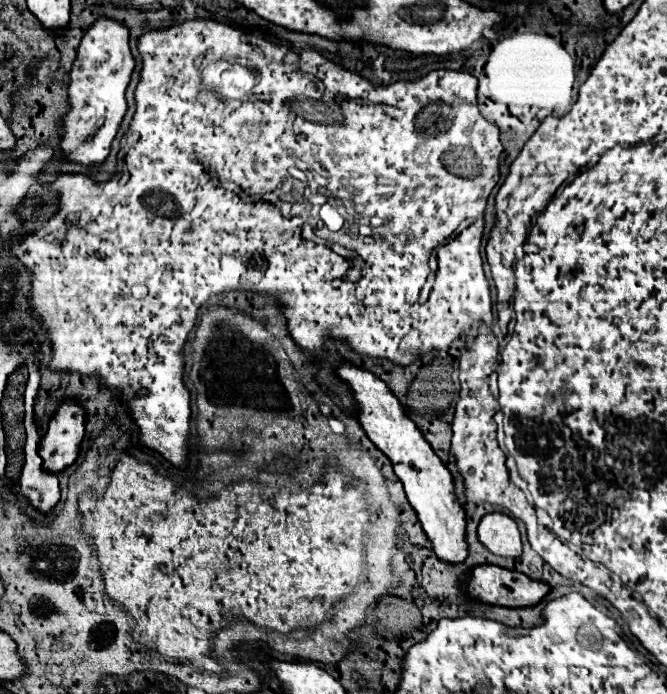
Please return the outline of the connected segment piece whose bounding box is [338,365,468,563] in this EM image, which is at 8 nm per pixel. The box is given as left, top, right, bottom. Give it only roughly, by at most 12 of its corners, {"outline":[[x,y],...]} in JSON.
{"outline":[[352,365],[360,423],[394,473],[434,553],[466,557],[452,475],[392,391]]}

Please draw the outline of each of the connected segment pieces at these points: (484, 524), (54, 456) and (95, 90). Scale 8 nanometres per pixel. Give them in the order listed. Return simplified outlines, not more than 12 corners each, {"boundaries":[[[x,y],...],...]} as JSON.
{"boundaries":[[[482,517],[478,541],[498,557],[522,553],[516,521]],[[60,405],[38,453],[44,471],[70,467],[84,437],[84,409]],[[98,19],[70,71],[62,151],[102,163],[126,113],[128,29]]]}

